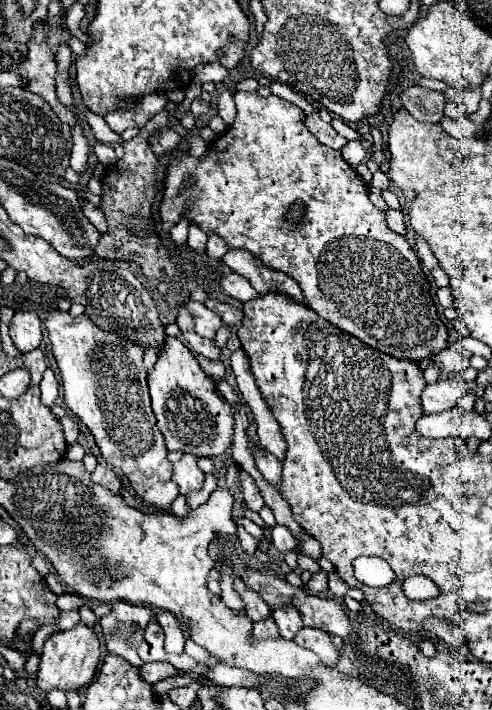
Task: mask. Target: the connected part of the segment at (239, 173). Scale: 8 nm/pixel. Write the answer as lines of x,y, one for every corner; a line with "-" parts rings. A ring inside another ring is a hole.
256,91
234,93
234,103
238,111
236,121
218,141
210,145
206,159
194,159
184,149
184,155
176,155
168,167
166,191
160,205
164,231
172,229
182,215
184,203
190,201
190,223
198,223
206,233
220,233
230,249
248,249
254,257
260,257
264,265
294,277
306,303
320,317
358,337
366,345
396,359
410,359
414,363
430,359
446,349
448,331
436,315
430,285
420,269
416,253
404,235
388,229
384,211
370,203
366,185
342,159
342,153
318,143
318,139
304,127
304,113
294,103
276,95
262,97
-
190,177
194,183
184,189
184,181
-
294,199
302,199
308,211
304,219
292,227
284,221
284,213

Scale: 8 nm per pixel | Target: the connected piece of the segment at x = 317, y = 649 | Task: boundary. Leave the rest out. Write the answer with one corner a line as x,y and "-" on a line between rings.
304,627
300,633
296,633
296,637
292,639
296,645
300,647
306,647
306,649
312,649
326,667
332,667
340,653
338,649
332,645
332,639
328,633
320,631
320,629
314,629
314,627

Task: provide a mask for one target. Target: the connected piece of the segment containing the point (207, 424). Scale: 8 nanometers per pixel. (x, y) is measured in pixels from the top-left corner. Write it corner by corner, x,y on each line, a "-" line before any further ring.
176,337
166,339
164,351
160,353
152,373
148,375
148,387
150,387
150,397
152,397
152,411
158,419
158,429
162,431
166,439
166,447
170,451
192,453
196,457
226,455
226,451
232,445
232,435
234,435
232,407
226,403
226,399
216,391
216,387
210,383
206,373
200,369
194,353
184,343
180,343

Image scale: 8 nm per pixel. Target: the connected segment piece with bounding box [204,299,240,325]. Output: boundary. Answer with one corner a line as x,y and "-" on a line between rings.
206,299
204,305
208,309
212,309
214,313
218,313
222,317
222,321
228,323
228,325
234,325
234,323
240,321
240,311
236,307
232,307
232,305
228,305
228,303
220,303
216,299

